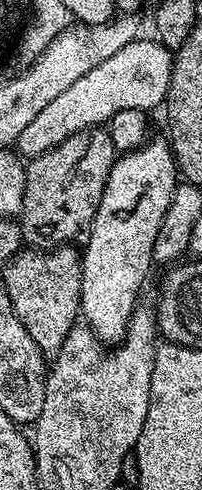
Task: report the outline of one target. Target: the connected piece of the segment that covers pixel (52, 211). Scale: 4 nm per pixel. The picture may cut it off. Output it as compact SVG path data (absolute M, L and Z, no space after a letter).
M106 129L80 130L44 154L26 163L24 204L21 215L24 243L35 248L75 244L90 231L117 151Z

